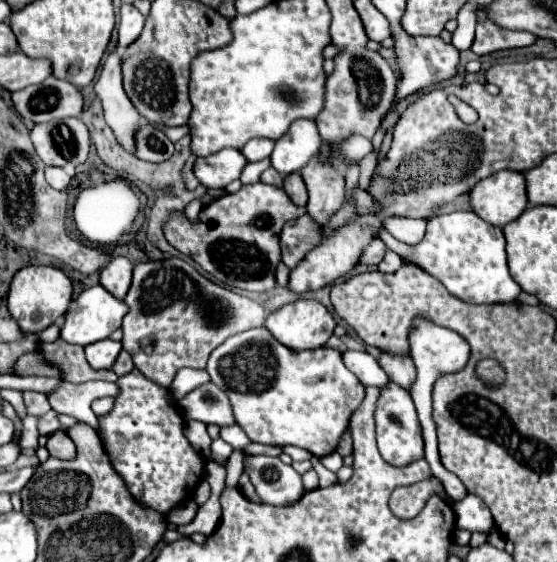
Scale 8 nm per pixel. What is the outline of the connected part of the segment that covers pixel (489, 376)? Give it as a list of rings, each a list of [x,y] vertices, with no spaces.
[[[484,359],[484,361],[480,361],[480,363],[478,363],[478,375],[480,375],[484,381],[492,383],[492,385],[498,385],[498,383],[504,381],[504,371],[502,371],[502,367],[500,367],[494,359]]]

